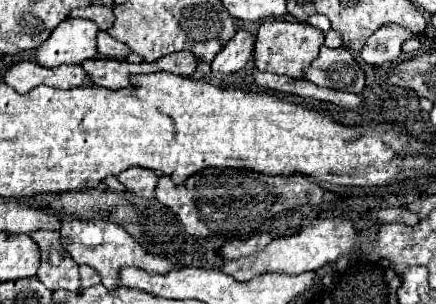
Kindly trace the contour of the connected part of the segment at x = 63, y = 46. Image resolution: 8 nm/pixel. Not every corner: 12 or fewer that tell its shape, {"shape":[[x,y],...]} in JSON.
{"shape":[[67,18],[39,46],[43,66],[97,56],[99,26]]}

